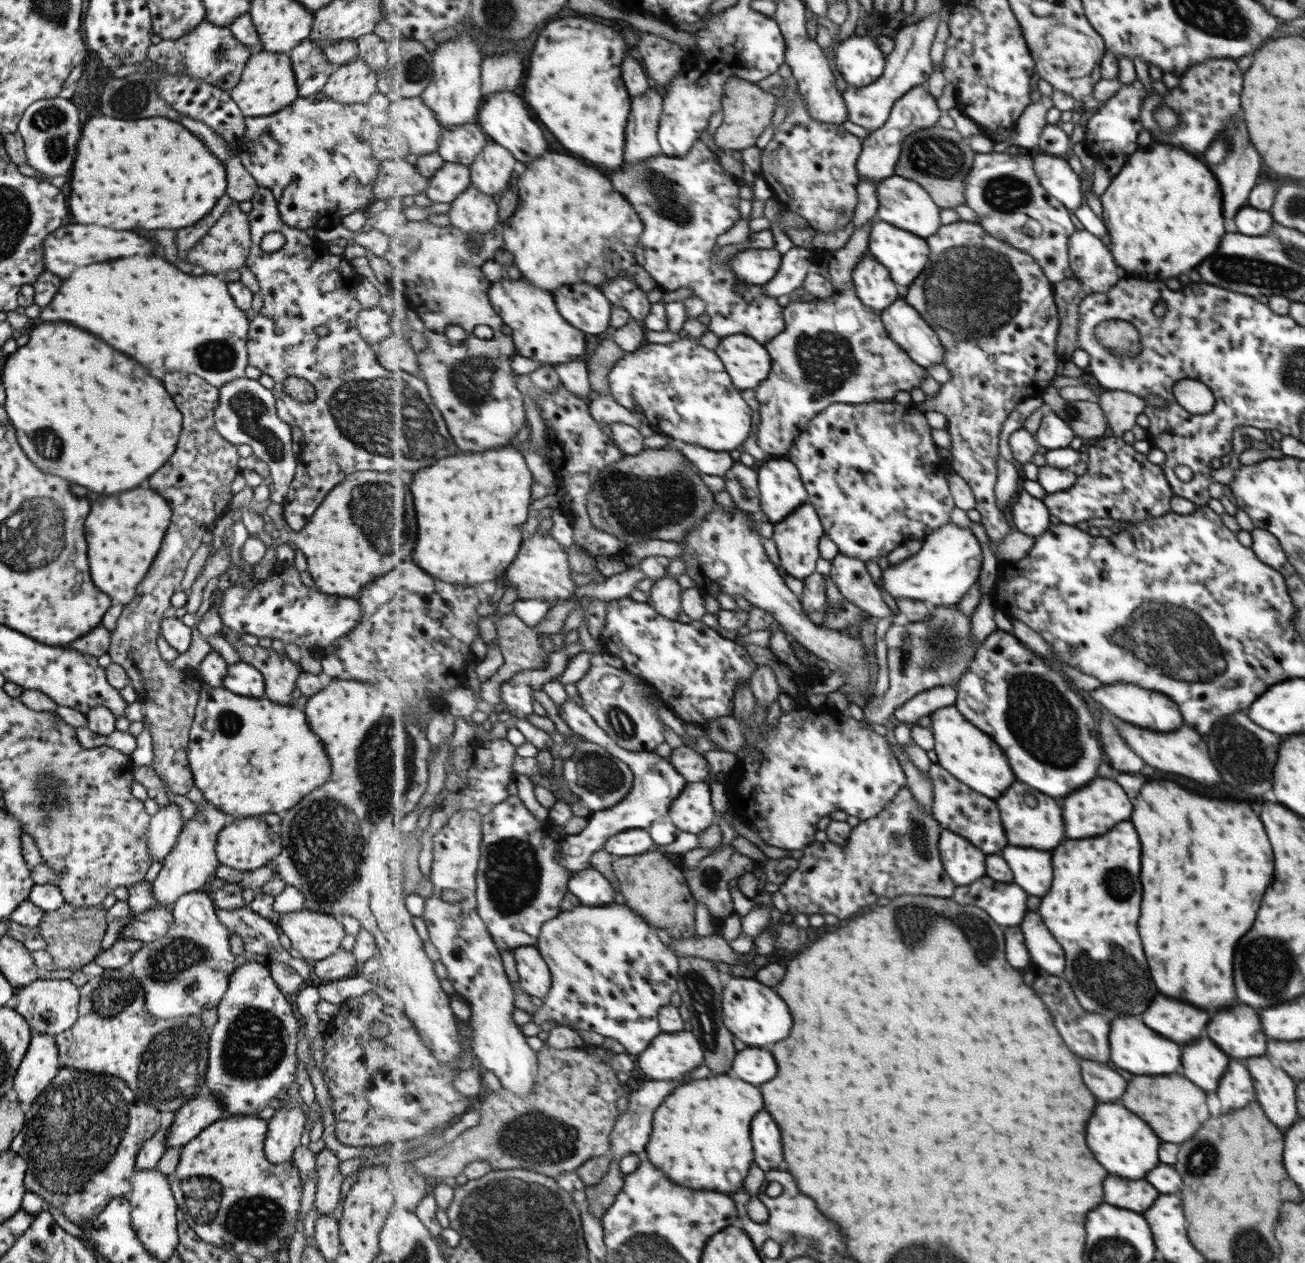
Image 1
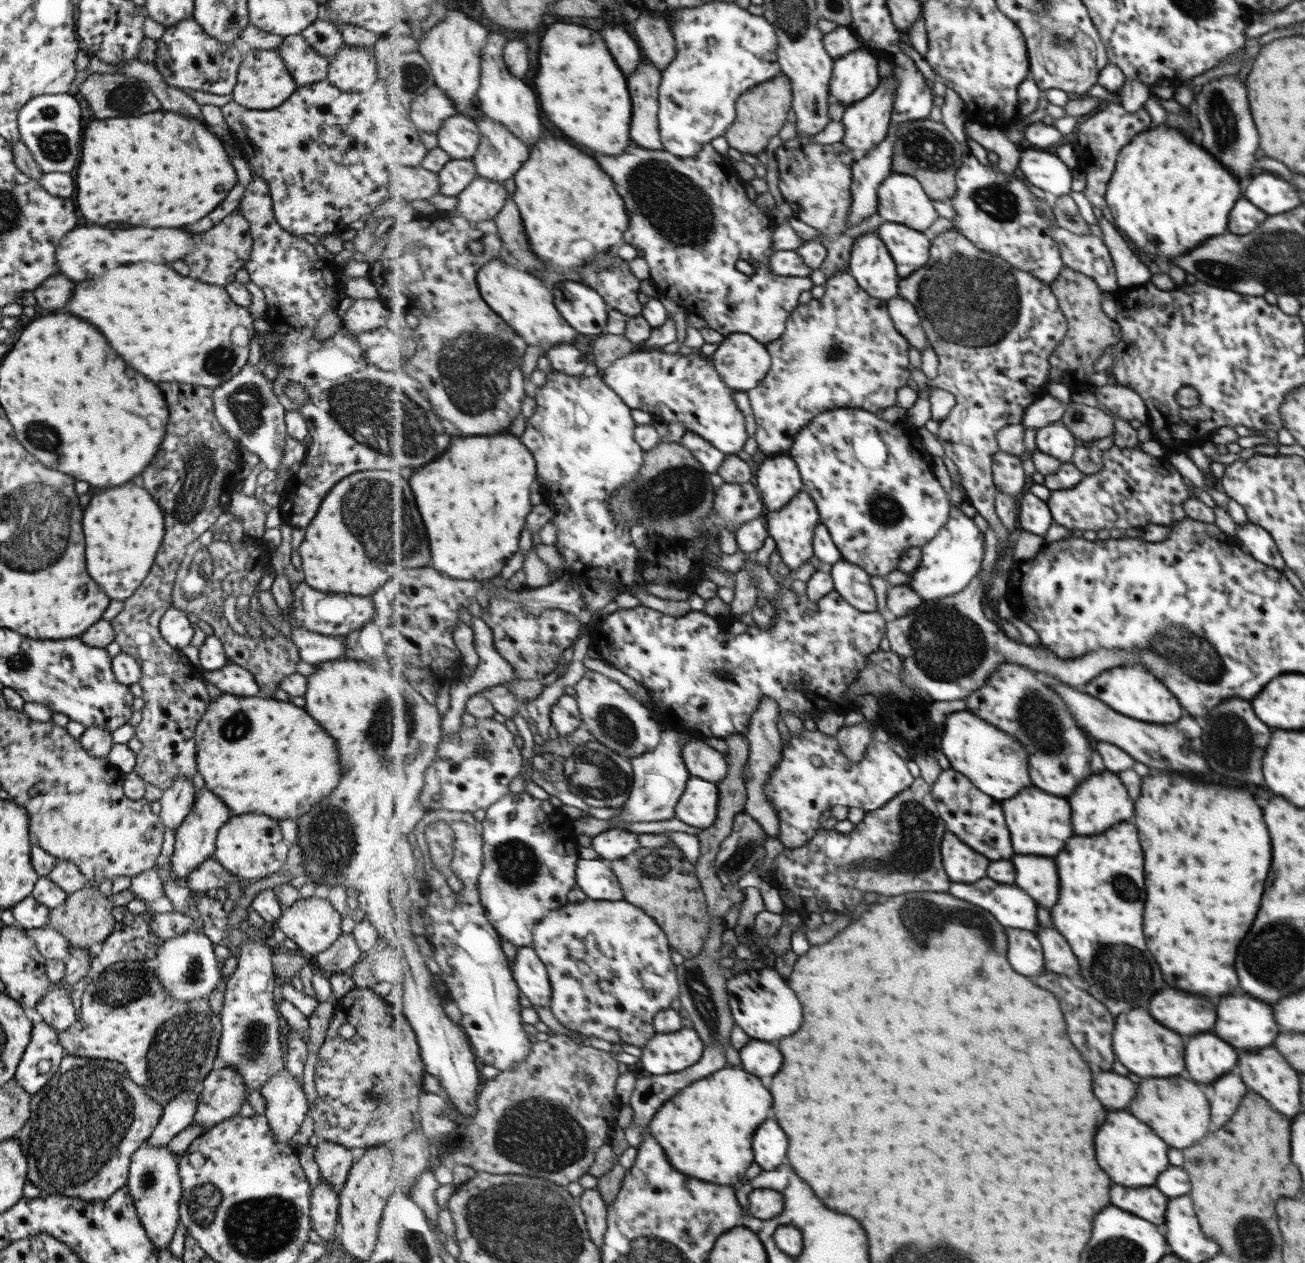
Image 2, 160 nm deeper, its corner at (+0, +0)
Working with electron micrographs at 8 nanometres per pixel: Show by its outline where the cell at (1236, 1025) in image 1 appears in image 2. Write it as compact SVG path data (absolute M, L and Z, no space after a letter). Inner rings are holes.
M1243 992L1231 994L1229 998L1221 998L1217 1004L1217 1030L1213 1030L1219 1038L1223 1038L1225 1042L1229 1042L1231 1046L1236 1046L1238 1049L1249 1050L1255 1048L1263 1048L1269 1046L1273 1042L1273 1038L1277 1036L1279 1028L1273 1020L1273 1012L1271 1006L1255 1000Z

